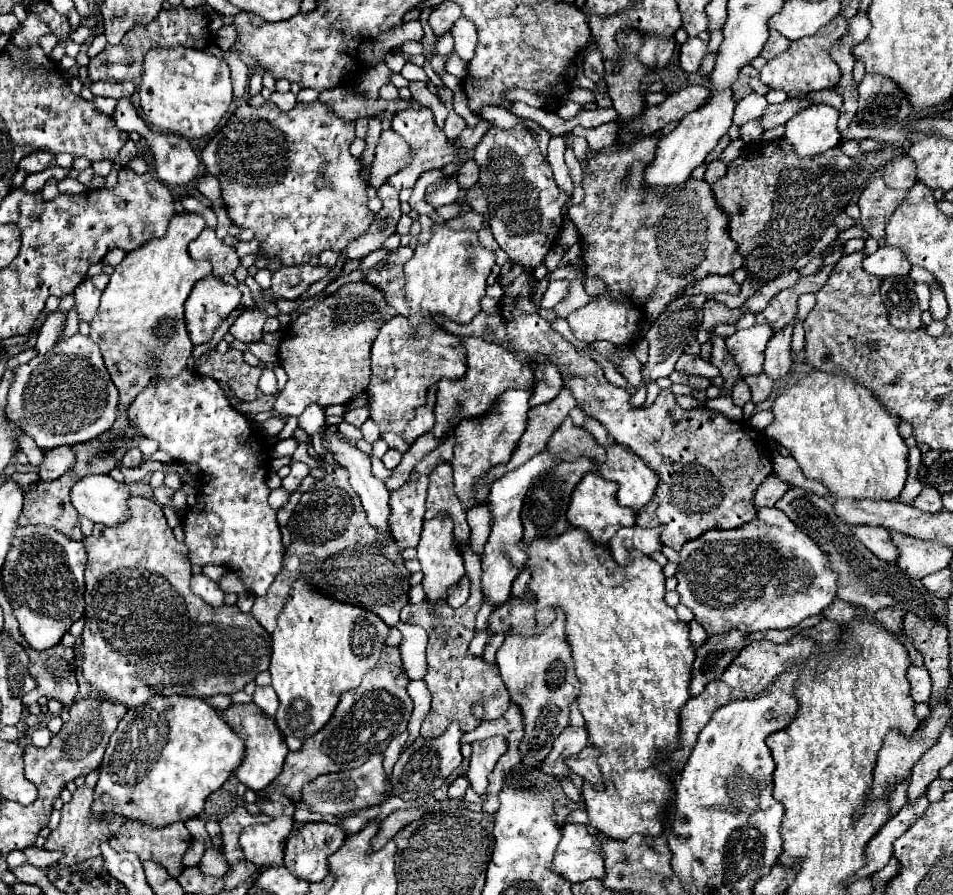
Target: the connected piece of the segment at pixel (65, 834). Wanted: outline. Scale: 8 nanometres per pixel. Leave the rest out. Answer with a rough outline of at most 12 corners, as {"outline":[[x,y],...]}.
{"outline":[[99,770],[61,810],[45,850],[66,852],[59,869],[101,854],[125,818],[91,812]]}

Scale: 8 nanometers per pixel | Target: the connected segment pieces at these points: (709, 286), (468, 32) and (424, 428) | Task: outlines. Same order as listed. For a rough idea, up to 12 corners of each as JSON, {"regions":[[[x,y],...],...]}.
{"regions":[[[707,276],[703,282],[687,288],[695,294],[703,288],[705,296],[717,292],[739,294],[741,286],[733,276]],[[467,18],[451,28],[455,52],[463,62],[475,56],[477,34]],[[431,388],[427,404],[403,430],[403,442],[411,446],[433,430],[433,406],[437,390]]]}

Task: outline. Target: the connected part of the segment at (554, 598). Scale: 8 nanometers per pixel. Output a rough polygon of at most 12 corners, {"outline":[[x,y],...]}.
{"outline":[[573,526],[523,544],[537,632],[565,612],[605,790],[661,836],[695,652],[663,568]]}

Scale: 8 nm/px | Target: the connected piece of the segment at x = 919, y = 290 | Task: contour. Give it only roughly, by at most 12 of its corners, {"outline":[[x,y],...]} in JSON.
{"outline":[[915,284],[919,308],[929,310],[929,284]]}

